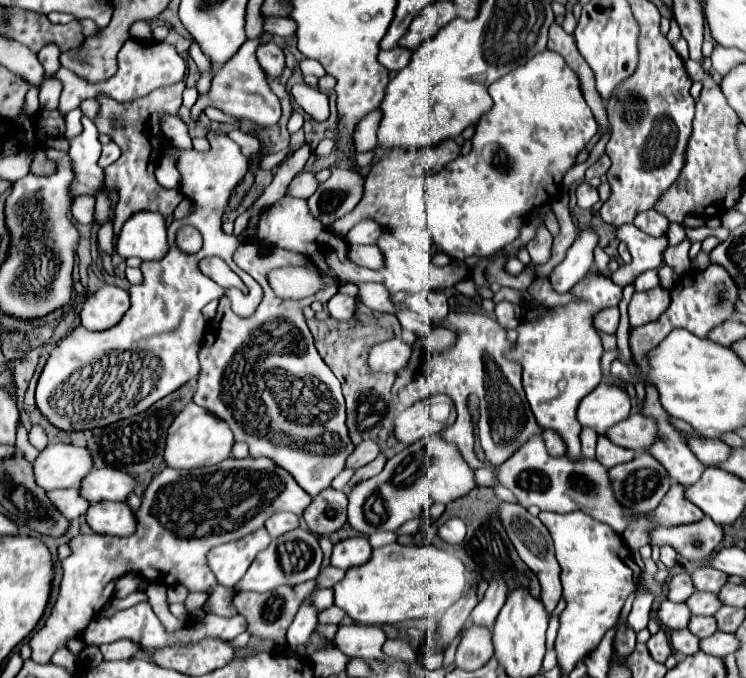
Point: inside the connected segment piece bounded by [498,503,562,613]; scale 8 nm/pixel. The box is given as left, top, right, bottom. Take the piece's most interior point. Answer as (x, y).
(532, 541)

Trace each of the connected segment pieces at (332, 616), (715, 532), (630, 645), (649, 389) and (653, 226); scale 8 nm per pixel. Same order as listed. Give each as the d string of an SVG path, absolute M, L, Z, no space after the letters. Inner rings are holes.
M328 607L328 609L324 609L320 615L320 623L340 623L342 621L342 617L344 617L344 611L340 609L340 607Z
M704 517L692 525L654 525L648 531L648 537L650 545L670 545L686 561L708 561L708 557L724 539L724 529L710 517Z
M626 625L618 629L616 639L614 639L614 655L616 657L626 657L634 651L636 645L636 633L632 629L628 629Z
M646 383L646 407L642 413L658 421L658 437L654 445L648 449L648 453L666 467L666 471L676 483L682 483L684 487L694 485L706 467L690 451L682 431L670 423L668 413L664 413L664 407L660 405L656 387L648 383Z
M650 209L650 211L638 213L636 219L634 219L634 225L640 231L644 231L644 233L648 233L652 237L658 237L658 235L664 235L666 233L666 229L668 229L670 223L668 223L668 219L664 215L660 215L658 211Z

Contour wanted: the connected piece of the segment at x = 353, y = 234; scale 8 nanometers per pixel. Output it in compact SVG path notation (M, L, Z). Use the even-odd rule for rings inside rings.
M368 217L368 219L364 219L364 221L360 221L348 235L346 235L346 241L348 243L356 243L356 245L364 245L364 243L376 243L376 239L380 237L380 233L382 233L382 227L372 219L372 217Z

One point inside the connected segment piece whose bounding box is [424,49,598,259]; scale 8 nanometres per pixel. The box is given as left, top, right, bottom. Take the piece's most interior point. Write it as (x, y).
(540, 122)

